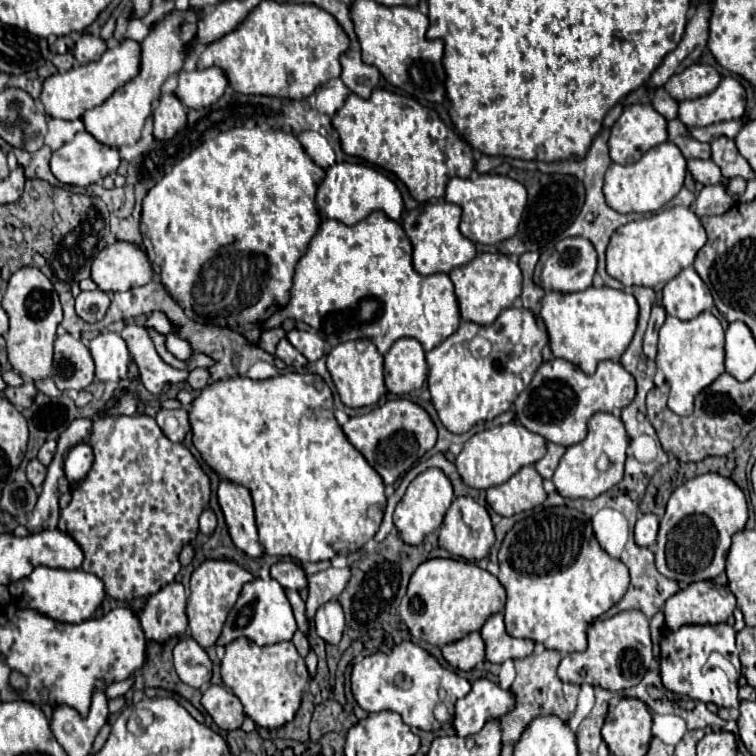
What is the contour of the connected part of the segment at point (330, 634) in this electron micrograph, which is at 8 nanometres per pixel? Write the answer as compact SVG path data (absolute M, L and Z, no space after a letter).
M328 601L318 607L314 617L316 633L326 641L338 645L344 631L344 611L338 601Z

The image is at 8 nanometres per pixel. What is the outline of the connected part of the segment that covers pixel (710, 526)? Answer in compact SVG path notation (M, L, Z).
M704 473L672 491L666 513L660 521L656 567L662 575L678 583L714 579L724 571L732 535L742 531L748 521L748 505L742 489L720 473Z

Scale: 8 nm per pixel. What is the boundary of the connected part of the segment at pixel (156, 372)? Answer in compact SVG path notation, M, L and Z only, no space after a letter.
M128 323L120 335L126 341L134 361L138 363L142 385L150 393L160 395L166 385L186 383L188 381L190 371L180 371L180 369L174 369L174 367L166 365L160 359L160 355L156 353L152 339L148 337L148 333L146 333L146 329L142 325Z

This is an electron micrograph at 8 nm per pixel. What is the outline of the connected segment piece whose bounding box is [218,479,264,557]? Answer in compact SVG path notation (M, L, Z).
M222 479L218 487L218 501L224 511L234 545L242 549L244 553L248 553L250 557L260 557L264 549L258 543L254 505L252 505L250 491L244 485Z

